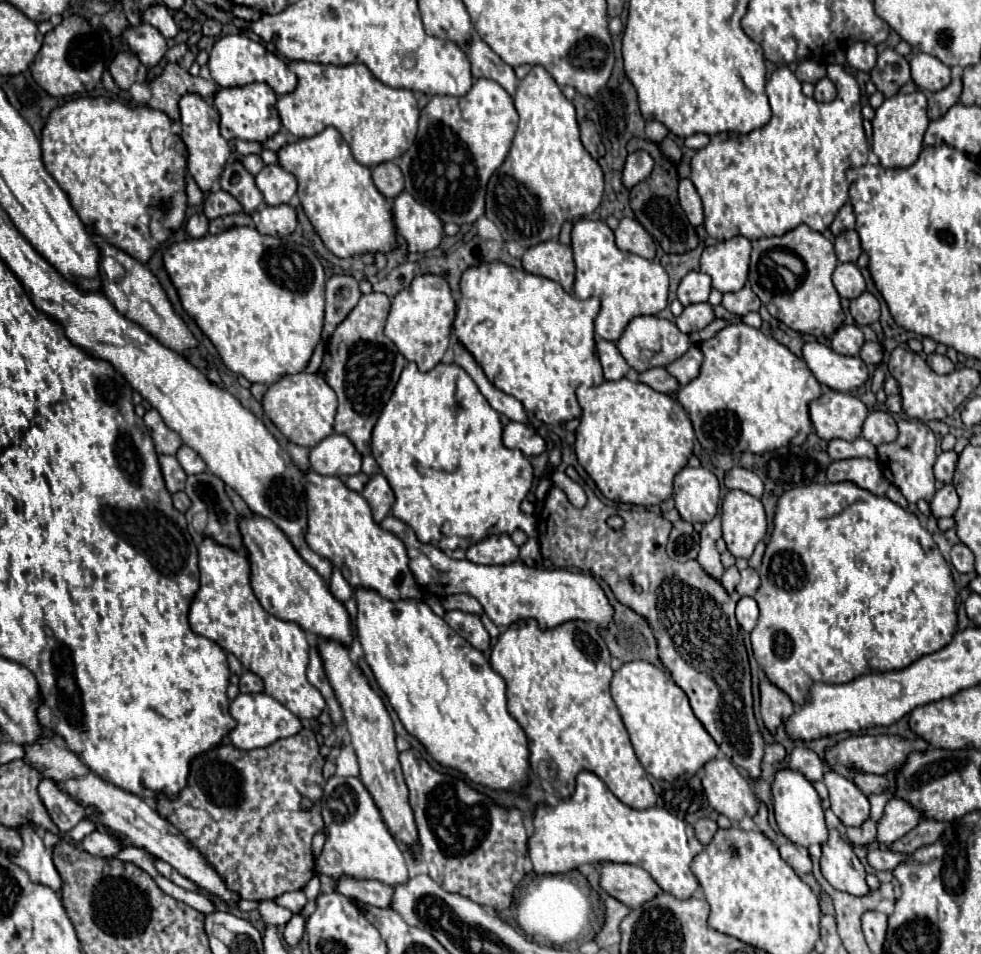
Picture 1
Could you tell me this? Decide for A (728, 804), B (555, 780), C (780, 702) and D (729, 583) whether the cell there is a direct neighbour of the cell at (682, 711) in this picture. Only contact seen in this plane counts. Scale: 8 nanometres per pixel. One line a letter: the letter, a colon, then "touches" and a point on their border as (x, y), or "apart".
A: touches (707, 761)
B: touches (626, 730)
C: apart
D: apart

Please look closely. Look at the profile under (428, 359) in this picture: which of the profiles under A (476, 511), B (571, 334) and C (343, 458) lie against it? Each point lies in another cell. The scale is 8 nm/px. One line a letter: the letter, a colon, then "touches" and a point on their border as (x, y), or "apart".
A: touches (422, 370)
B: touches (454, 318)
C: apart

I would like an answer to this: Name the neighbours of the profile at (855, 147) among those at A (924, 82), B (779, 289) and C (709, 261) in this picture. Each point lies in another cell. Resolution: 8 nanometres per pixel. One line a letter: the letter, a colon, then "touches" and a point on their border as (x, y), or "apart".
A: apart
B: touches (789, 231)
C: touches (733, 236)

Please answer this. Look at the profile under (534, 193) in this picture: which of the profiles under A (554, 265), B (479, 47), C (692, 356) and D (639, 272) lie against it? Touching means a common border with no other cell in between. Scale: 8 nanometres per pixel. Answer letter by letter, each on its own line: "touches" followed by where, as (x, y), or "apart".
A: touches (542, 242)
B: touches (516, 88)
C: apart
D: touches (581, 217)

